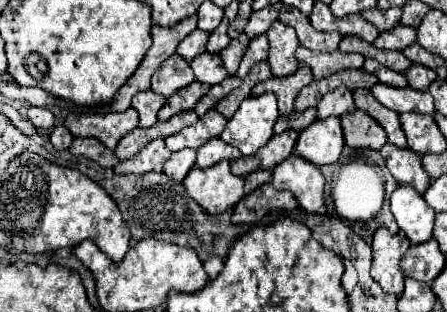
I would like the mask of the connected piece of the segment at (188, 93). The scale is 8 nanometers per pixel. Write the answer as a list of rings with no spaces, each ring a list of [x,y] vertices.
[[[189,83],[185,89],[179,89],[177,93],[173,93],[167,103],[159,109],[159,119],[165,121],[169,119],[171,115],[179,113],[179,111],[189,111],[195,107],[195,103],[209,91],[209,85],[207,83]]]

